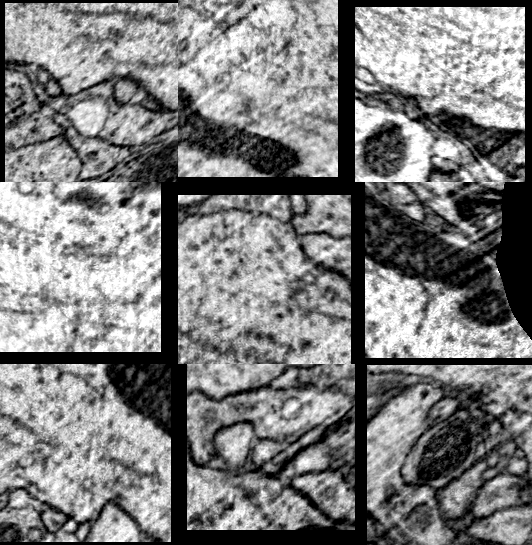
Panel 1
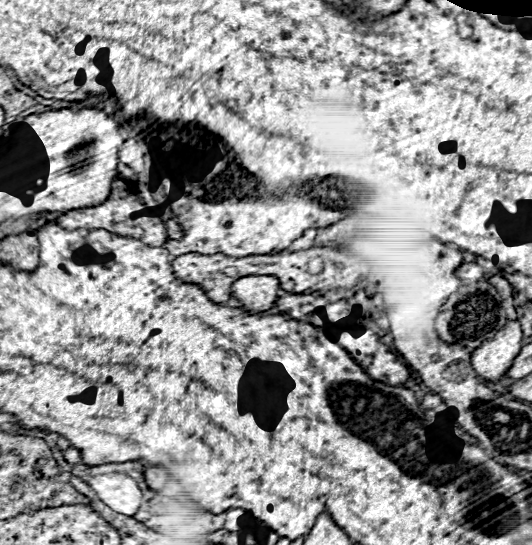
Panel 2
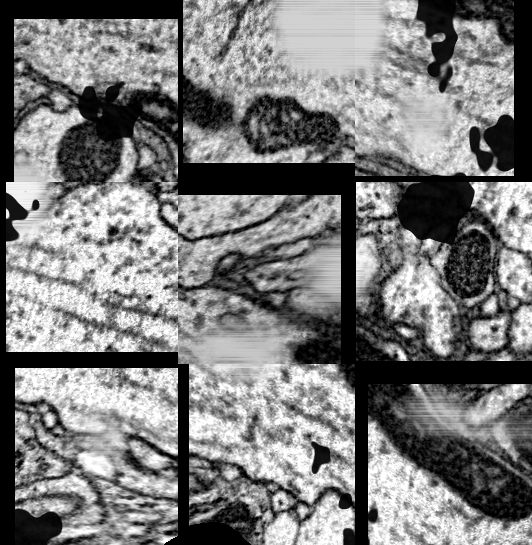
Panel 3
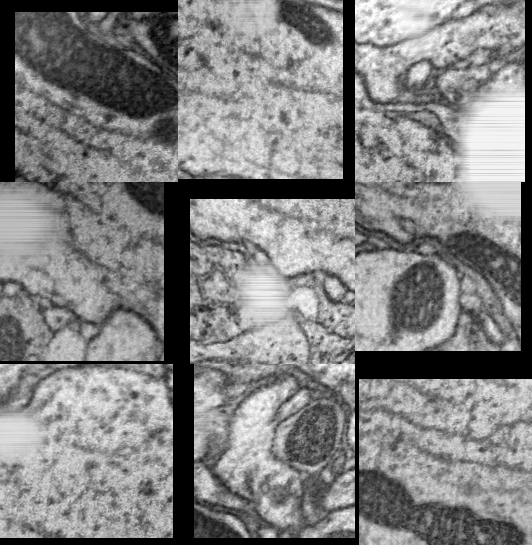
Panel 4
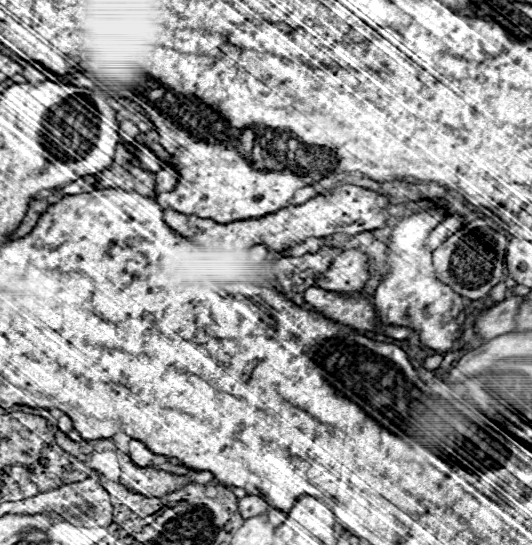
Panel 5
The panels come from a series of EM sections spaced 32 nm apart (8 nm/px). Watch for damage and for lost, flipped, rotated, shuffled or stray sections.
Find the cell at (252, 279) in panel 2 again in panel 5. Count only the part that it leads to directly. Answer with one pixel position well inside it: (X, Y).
(257, 255)

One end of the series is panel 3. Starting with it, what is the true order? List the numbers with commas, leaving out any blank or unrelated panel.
3, 5, 4, 1, 2

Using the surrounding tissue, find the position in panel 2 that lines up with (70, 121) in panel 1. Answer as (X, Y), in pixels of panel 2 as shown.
(94, 492)

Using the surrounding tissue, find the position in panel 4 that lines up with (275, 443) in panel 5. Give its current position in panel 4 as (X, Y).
(80, 252)

